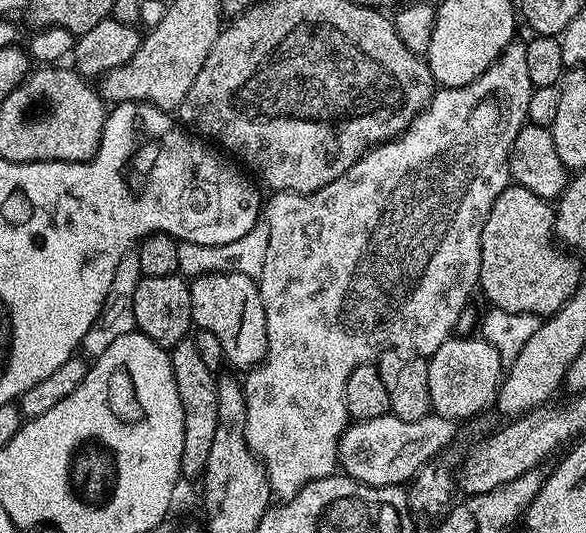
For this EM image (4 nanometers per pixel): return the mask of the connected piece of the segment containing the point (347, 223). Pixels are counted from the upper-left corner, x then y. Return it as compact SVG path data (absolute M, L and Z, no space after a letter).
M514 42L501 51L501 57L492 64L475 82L458 88L441 88L434 91L433 99L424 110L407 126L400 136L386 140L384 144L375 144L369 151L356 160L335 182L323 186L317 192L273 192L263 208L263 223L269 227L267 238L267 258L263 258L263 270L257 280L257 289L263 298L265 315L265 358L256 368L244 373L245 389L245 437L249 448L257 455L265 468L265 477L269 480L270 493L278 501L290 500L307 482L327 478L338 471L337 444L345 433L351 417L347 410L345 391L347 378L351 370L360 364L376 361L381 353L397 348L410 348L410 353L430 358L452 337L457 319L466 311L469 295L479 284L479 266L481 265L481 235L483 222L491 214L491 206L499 194L508 188L511 179L509 174L509 155L516 135L527 123L527 102L531 102L533 93L531 78L527 78L527 50L525 44Z

